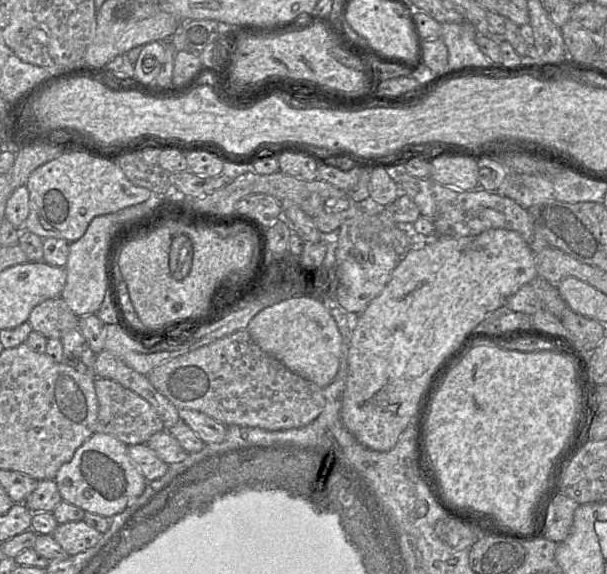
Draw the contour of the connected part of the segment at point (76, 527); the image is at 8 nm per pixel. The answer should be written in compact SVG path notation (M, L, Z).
M81 520L58 524L51 535L72 556L95 546L102 533Z

